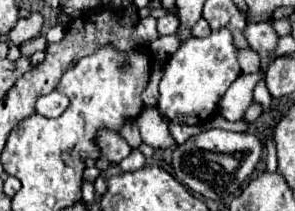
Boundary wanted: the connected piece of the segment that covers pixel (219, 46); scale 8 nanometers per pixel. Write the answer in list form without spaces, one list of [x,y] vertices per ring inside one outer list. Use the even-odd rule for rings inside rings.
[[[226,27],[212,31],[208,37],[188,37],[180,41],[180,47],[170,57],[160,79],[160,97],[156,105],[158,111],[172,123],[204,123],[210,115],[216,113],[218,101],[222,99],[226,89],[242,75],[236,61],[236,51],[238,49],[234,47],[232,35]]]

